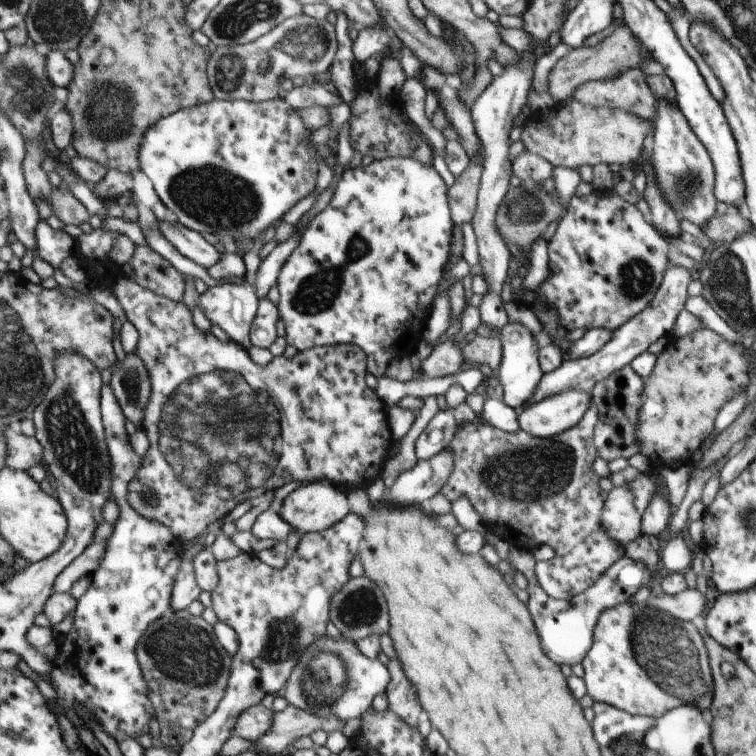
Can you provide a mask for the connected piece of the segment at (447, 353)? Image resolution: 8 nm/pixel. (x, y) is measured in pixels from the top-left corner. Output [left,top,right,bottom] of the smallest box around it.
[419,340,463,378]

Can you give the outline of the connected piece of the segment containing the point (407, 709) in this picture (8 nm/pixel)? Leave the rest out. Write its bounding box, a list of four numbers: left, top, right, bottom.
[384,656,423,728]

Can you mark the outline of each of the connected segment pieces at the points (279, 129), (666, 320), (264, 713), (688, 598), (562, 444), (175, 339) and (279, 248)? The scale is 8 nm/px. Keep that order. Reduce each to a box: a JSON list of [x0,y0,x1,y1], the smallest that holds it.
[[137,97,322,240],[526,265,690,406],[230,704,274,742],[645,588,705,621],[439,403,624,600],[111,277,391,542],[255,228,305,298]]

